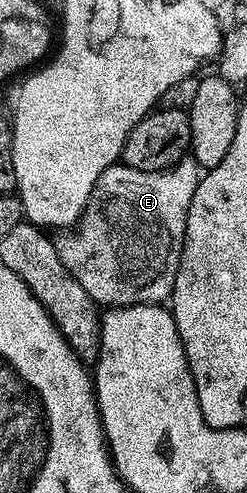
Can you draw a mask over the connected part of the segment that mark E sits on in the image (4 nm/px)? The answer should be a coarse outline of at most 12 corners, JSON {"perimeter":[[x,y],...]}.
{"perimeter":[[114,165],[55,242],[102,308],[172,296],[198,168]]}

